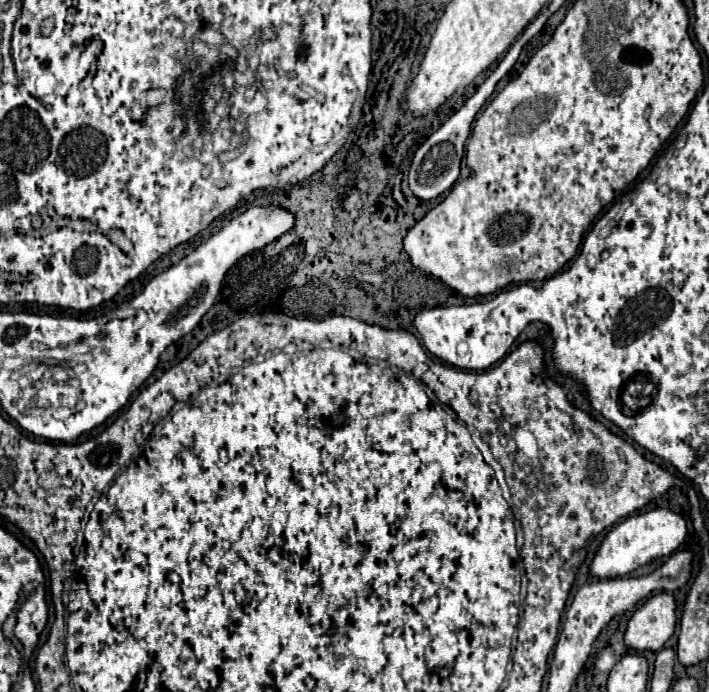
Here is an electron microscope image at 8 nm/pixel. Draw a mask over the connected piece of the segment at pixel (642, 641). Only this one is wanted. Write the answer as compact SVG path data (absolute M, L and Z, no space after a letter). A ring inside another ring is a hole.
M660 592L648 598L628 620L624 644L644 652L658 652L676 628L676 602L670 594Z

